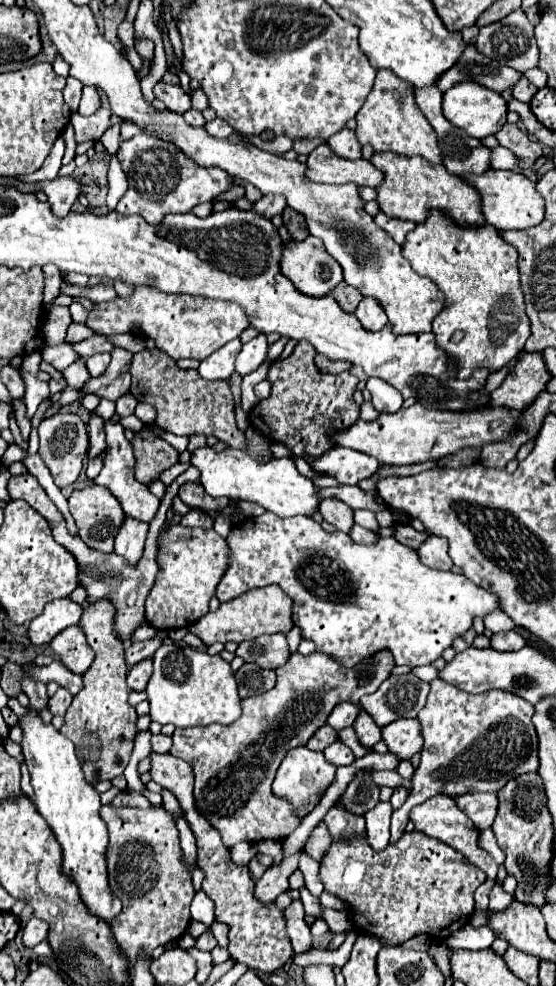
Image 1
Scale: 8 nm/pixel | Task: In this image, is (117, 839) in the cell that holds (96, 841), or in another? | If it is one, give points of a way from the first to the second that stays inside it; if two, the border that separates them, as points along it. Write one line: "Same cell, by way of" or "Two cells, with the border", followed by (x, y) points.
Two cells, with the border (103, 805), (99, 813), (108, 829), (108, 847), (106, 848), (108, 882), (112, 892), (122, 903), (122, 911), (113, 920)

